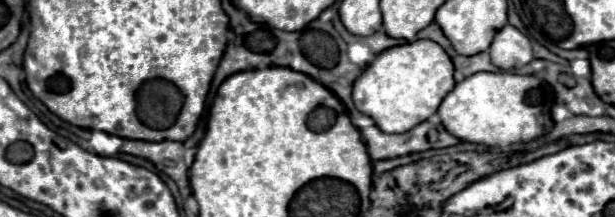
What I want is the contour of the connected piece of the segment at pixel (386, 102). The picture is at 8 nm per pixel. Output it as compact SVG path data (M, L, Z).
M419 39L381 51L353 83L353 101L361 113L375 119L381 131L405 133L429 119L453 87L453 63L449 55L435 41Z

